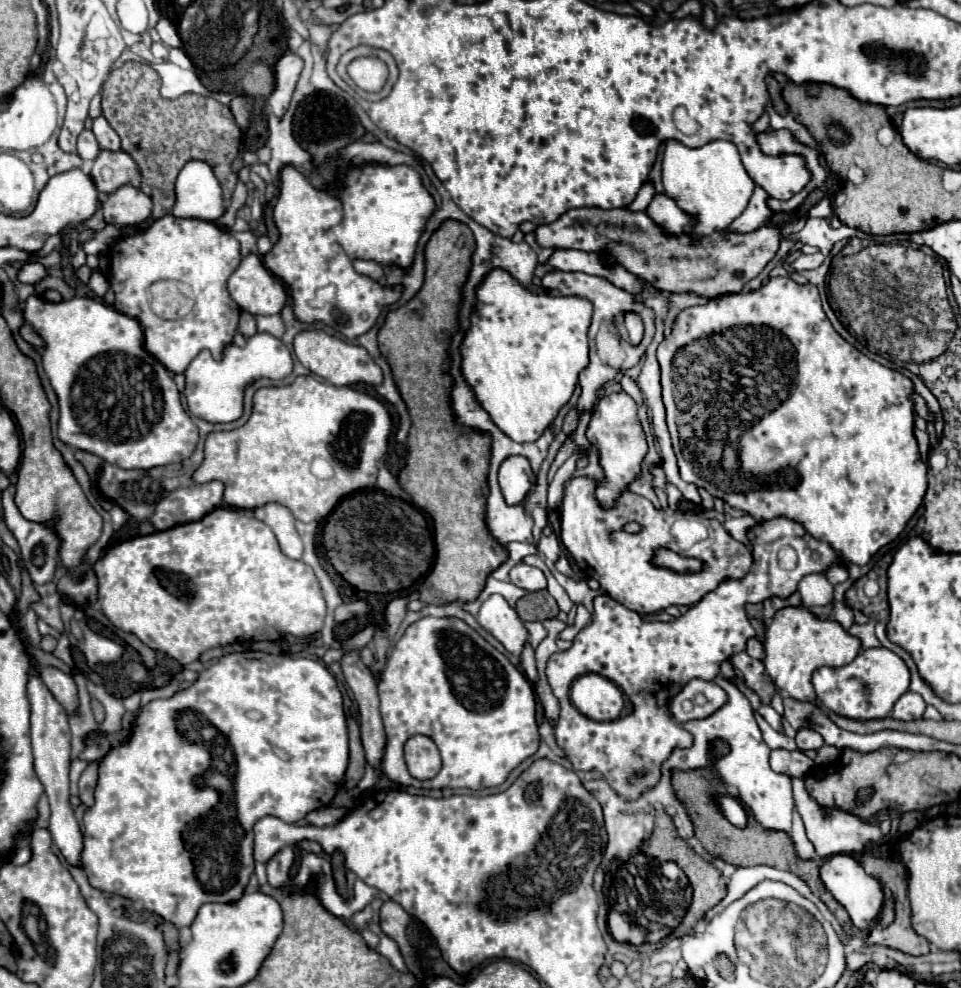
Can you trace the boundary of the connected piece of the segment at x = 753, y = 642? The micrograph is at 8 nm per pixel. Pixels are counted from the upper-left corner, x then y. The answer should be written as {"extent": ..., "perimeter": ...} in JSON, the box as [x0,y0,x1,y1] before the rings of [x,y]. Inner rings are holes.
{"extent":[746,638,766,660],"perimeter":[[[750,638],[748,640],[748,646],[746,646],[746,652],[752,656],[752,658],[756,658],[756,660],[764,660],[766,658],[766,652],[764,652],[764,646],[762,646],[762,642],[760,642],[760,638]]]}

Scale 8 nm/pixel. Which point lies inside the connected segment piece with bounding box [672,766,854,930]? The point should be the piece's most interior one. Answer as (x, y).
(753, 845)

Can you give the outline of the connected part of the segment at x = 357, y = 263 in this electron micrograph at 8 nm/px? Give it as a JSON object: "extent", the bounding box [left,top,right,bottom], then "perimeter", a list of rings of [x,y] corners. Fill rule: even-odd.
{"extent":[354,260,384,280],"perimeter":[[[354,260],[354,268],[356,268],[356,272],[370,276],[374,280],[380,280],[384,274],[384,268],[374,260]]]}

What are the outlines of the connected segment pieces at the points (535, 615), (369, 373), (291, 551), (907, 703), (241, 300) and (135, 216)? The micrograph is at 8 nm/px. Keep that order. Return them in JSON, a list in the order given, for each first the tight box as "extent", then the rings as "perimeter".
[{"extent":[518,590,558,622],"perimeter":[[[544,590],[544,594],[530,594],[530,600],[526,604],[526,610],[518,610],[518,616],[528,622],[528,620],[546,620],[546,618],[554,618],[558,614],[558,604],[556,600],[550,596],[548,590]]]},{"extent":[294,330,384,386],"perimeter":[[[322,330],[300,332],[294,338],[294,352],[304,368],[314,372],[316,376],[326,378],[334,386],[354,386],[354,384],[376,386],[376,384],[382,384],[382,380],[384,380],[380,366],[374,362],[374,358],[368,354],[366,348],[332,338]]]},{"extent":[254,504,302,560],"perimeter":[[[266,504],[266,506],[256,508],[254,516],[272,528],[272,532],[278,538],[278,544],[280,544],[282,552],[288,558],[298,560],[302,556],[302,538],[300,538],[296,526],[294,526],[296,518],[292,516],[292,512],[286,506]]]},{"extent":[892,692,926,720],"perimeter":[[[906,692],[894,704],[892,716],[896,720],[916,720],[916,718],[922,718],[924,710],[926,710],[924,698],[920,694],[916,694],[916,692]]]},{"extent":[228,256,286,314],"perimeter":[[[260,256],[242,258],[228,280],[228,290],[236,304],[250,314],[278,314],[286,302],[284,286],[264,268]]]},{"extent":[102,186,152,226],"perimeter":[[[120,186],[102,202],[104,222],[114,226],[134,226],[152,214],[152,200],[134,186]]]}]

